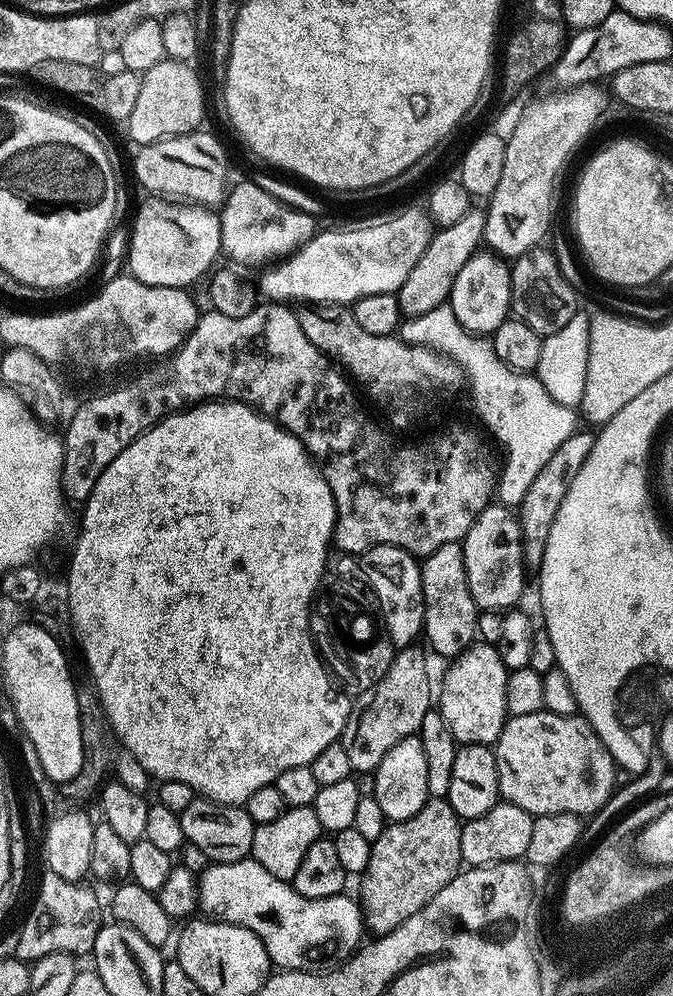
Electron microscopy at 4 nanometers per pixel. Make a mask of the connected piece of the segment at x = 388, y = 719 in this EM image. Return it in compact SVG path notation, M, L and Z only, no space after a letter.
M416 646L405 647L392 661L388 673L374 685L372 694L372 701L369 702L368 709L361 714L356 729L354 724L347 733L346 747L348 752L354 752L356 744L370 744L368 748L382 748L382 755L385 756L407 736L417 735L422 726L422 718L426 718L426 714L433 711L434 680L432 684L431 678L428 677L427 658L416 649Z

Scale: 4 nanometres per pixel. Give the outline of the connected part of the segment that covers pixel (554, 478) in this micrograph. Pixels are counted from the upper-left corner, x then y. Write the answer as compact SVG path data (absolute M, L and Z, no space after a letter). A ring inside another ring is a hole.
M580 430L575 431L573 436L566 438L554 454L550 454L550 459L542 470L538 470L534 482L530 482L530 490L526 490L526 498L518 506L518 519L520 521L520 542L524 546L524 566L529 573L539 573L544 561L544 551L546 550L546 538L550 538L550 526L554 526L554 514L558 514L558 506L562 506L562 498L566 498L566 490L570 490L570 482L574 482L574 474L582 470L582 462L586 458L580 458ZM570 450L578 450L578 456Z

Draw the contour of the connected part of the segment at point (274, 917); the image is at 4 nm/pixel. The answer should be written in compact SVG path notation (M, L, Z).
M251 858L229 864L209 863L198 876L198 908L207 919L222 924L237 924L240 928L250 930L264 944L269 961L280 970L307 969L308 960L318 959L320 951L330 947L335 940L340 940L344 954L355 953L361 943L362 913L353 897L351 900L348 894L341 894L317 900L306 898L298 894L289 881L274 878L274 874L262 870L260 863Z

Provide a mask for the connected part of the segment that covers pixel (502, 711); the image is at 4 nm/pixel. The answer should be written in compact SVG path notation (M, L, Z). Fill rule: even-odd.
M473 642L449 664L452 665L445 670L444 681L438 684L438 711L446 726L450 726L450 734L457 745L495 745L508 716L506 678L509 673L495 644Z

